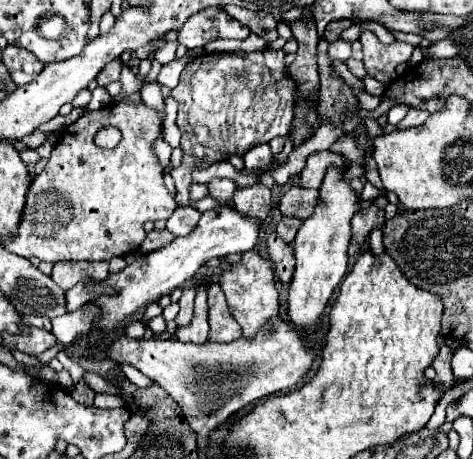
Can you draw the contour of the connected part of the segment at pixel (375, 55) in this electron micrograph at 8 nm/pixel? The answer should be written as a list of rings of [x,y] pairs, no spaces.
[[[362,31],[358,41],[364,49],[364,67],[368,75],[382,81],[384,85],[390,85],[398,77],[396,67],[406,63],[414,51],[412,45],[402,41],[384,45],[372,31]]]

